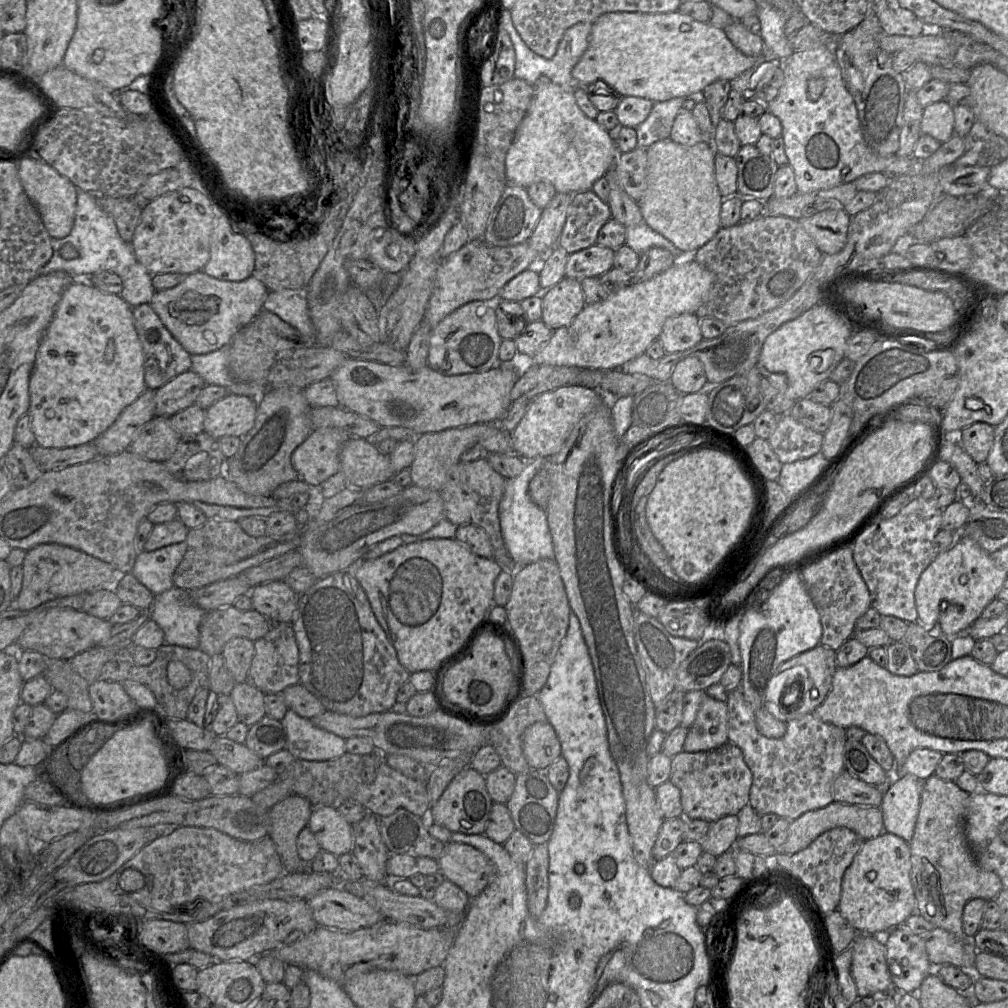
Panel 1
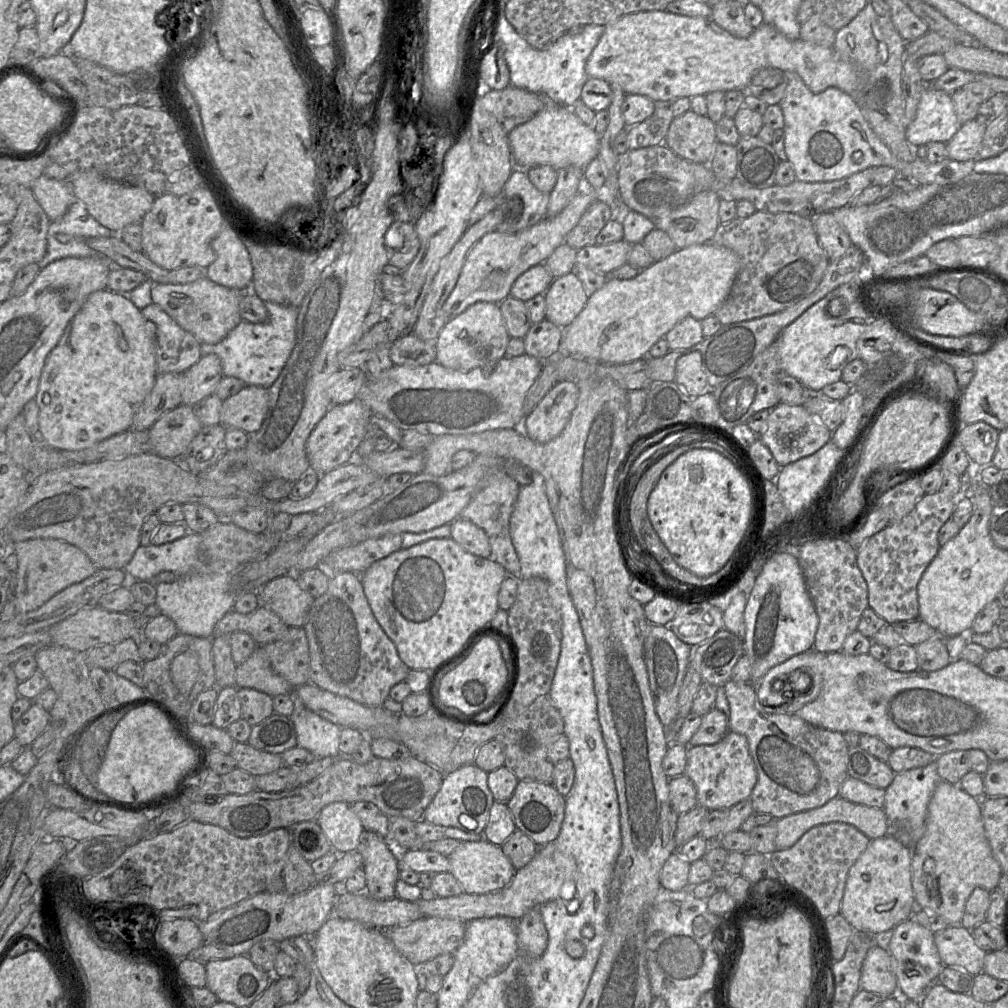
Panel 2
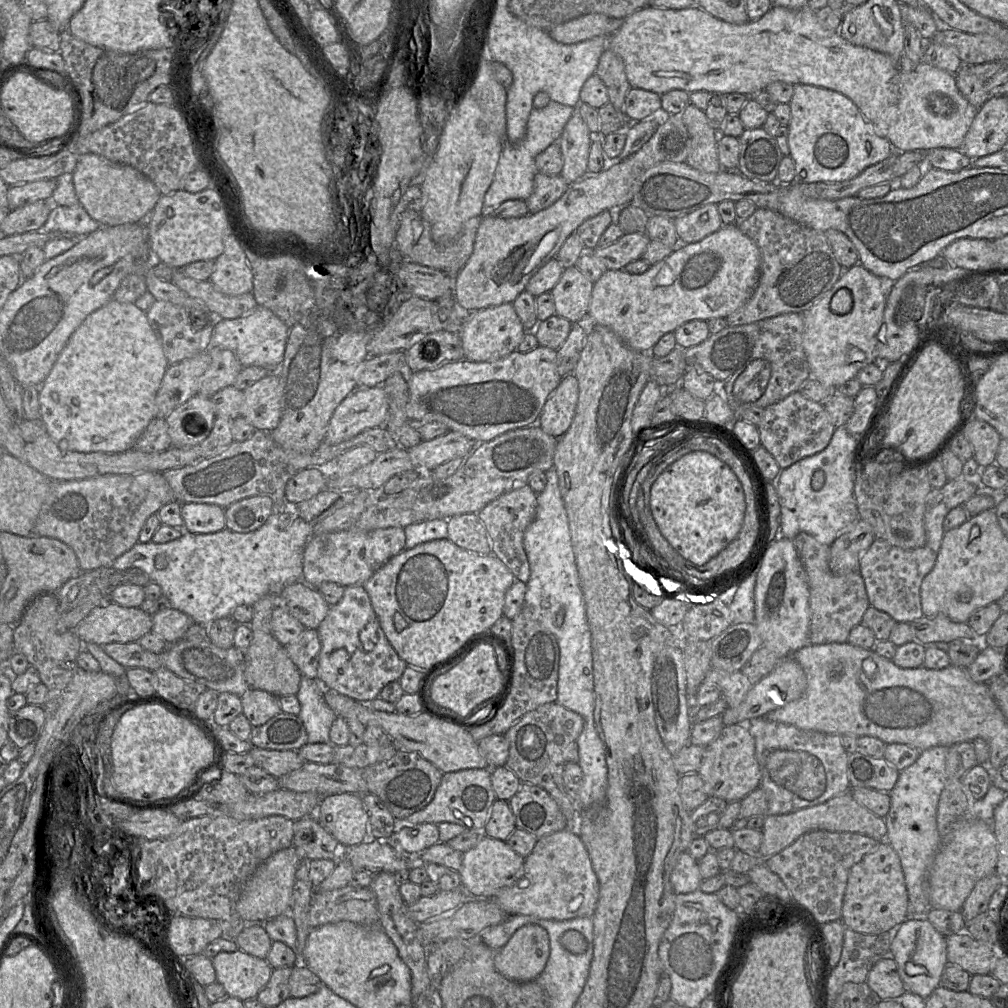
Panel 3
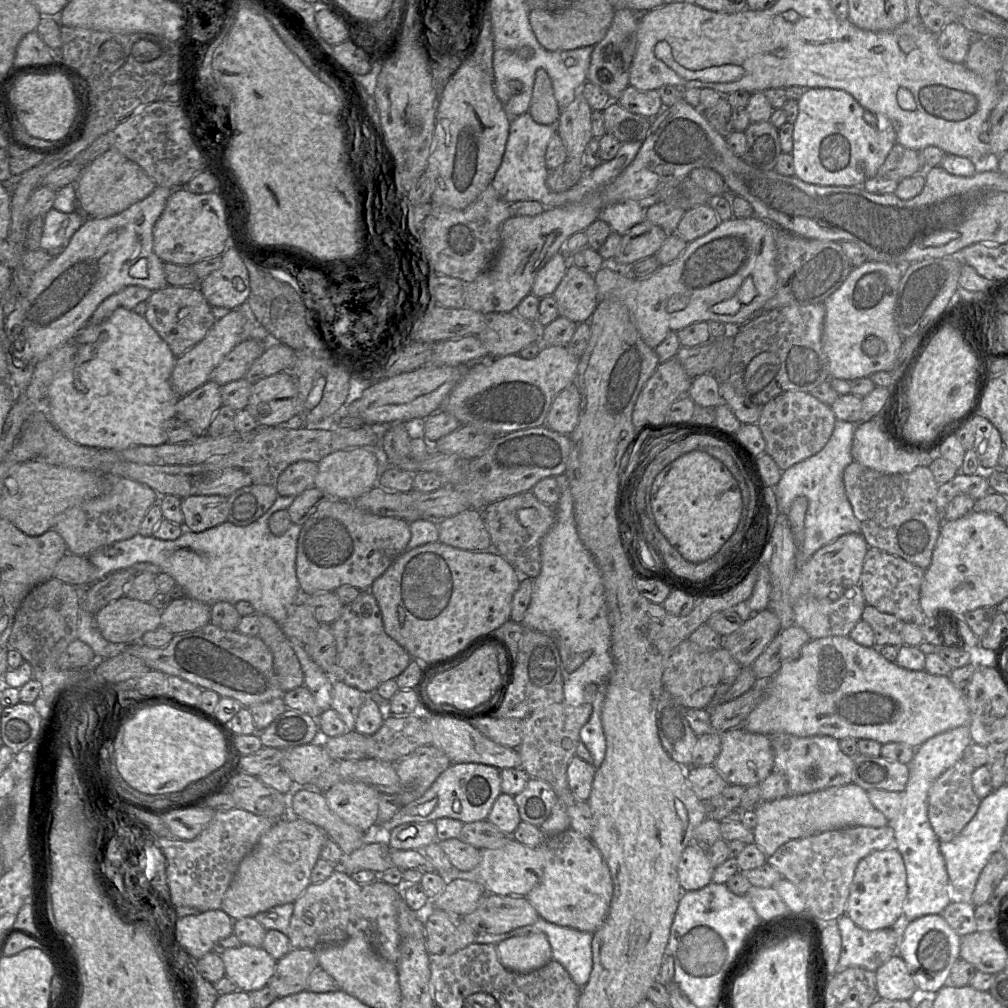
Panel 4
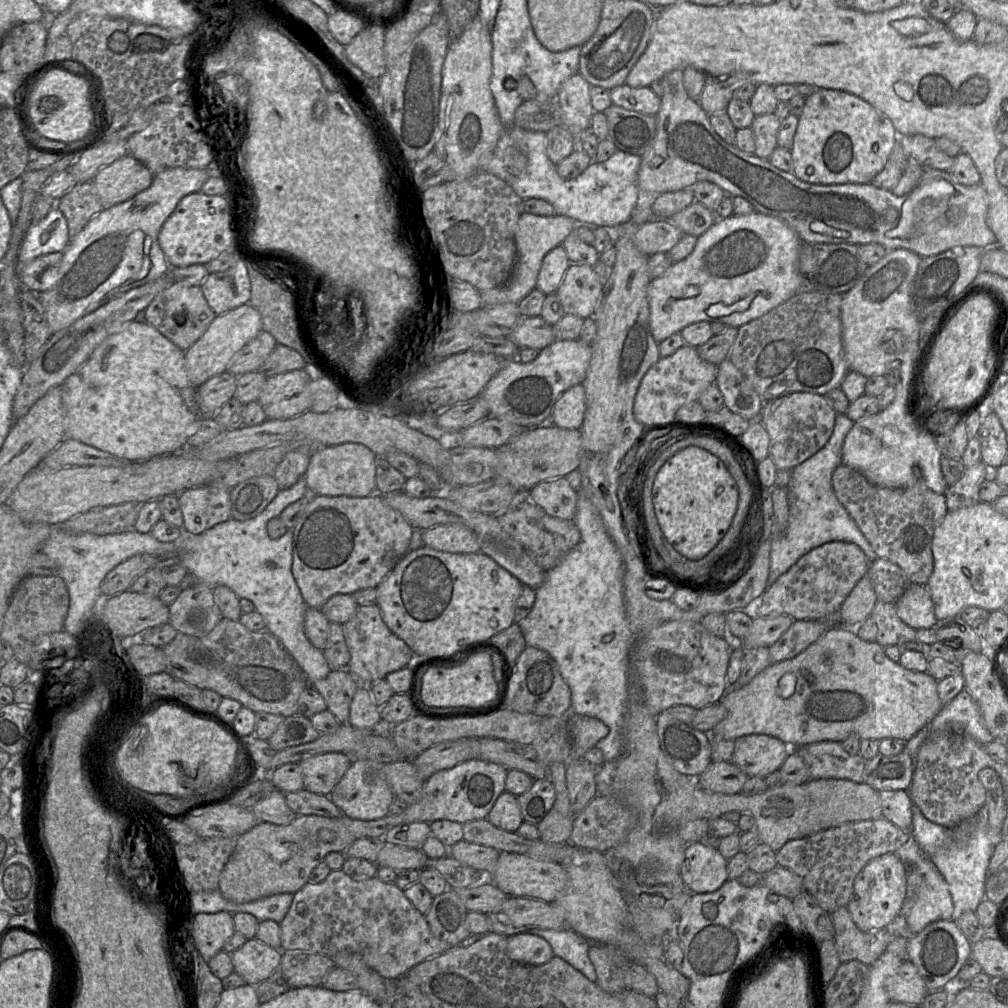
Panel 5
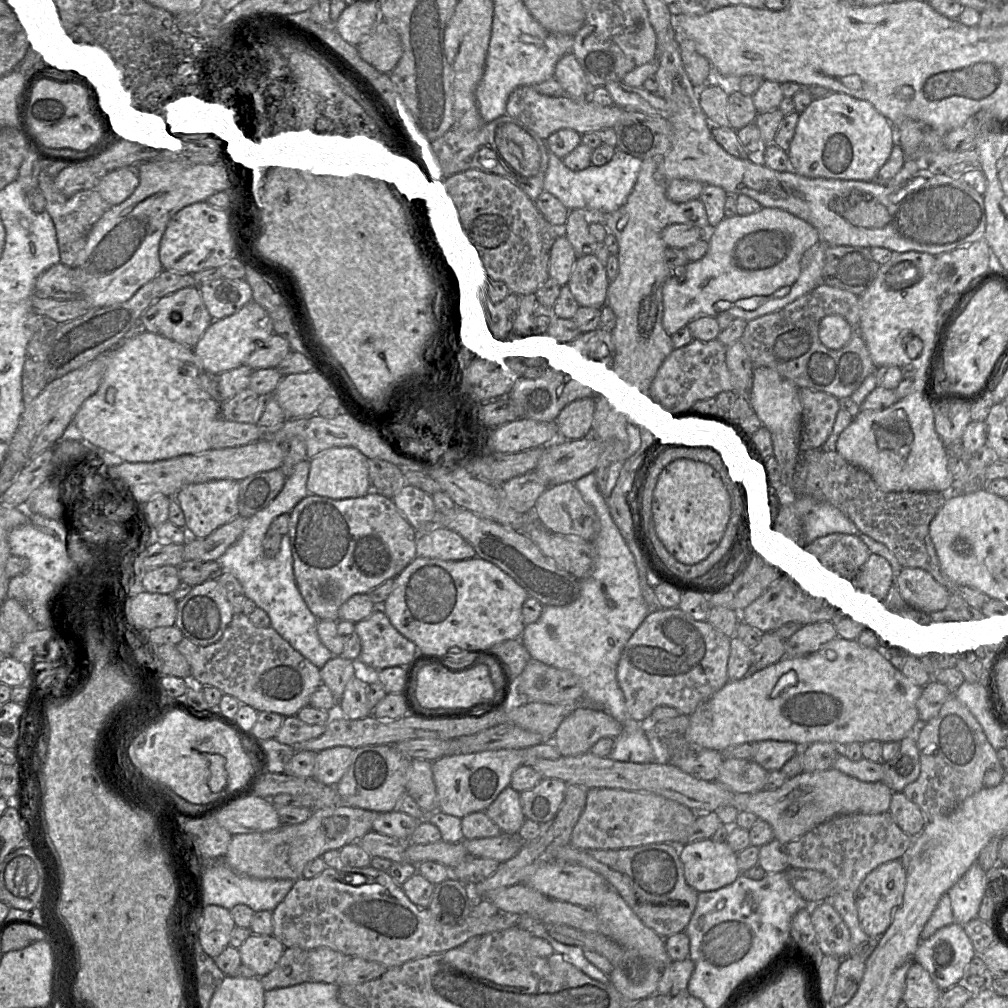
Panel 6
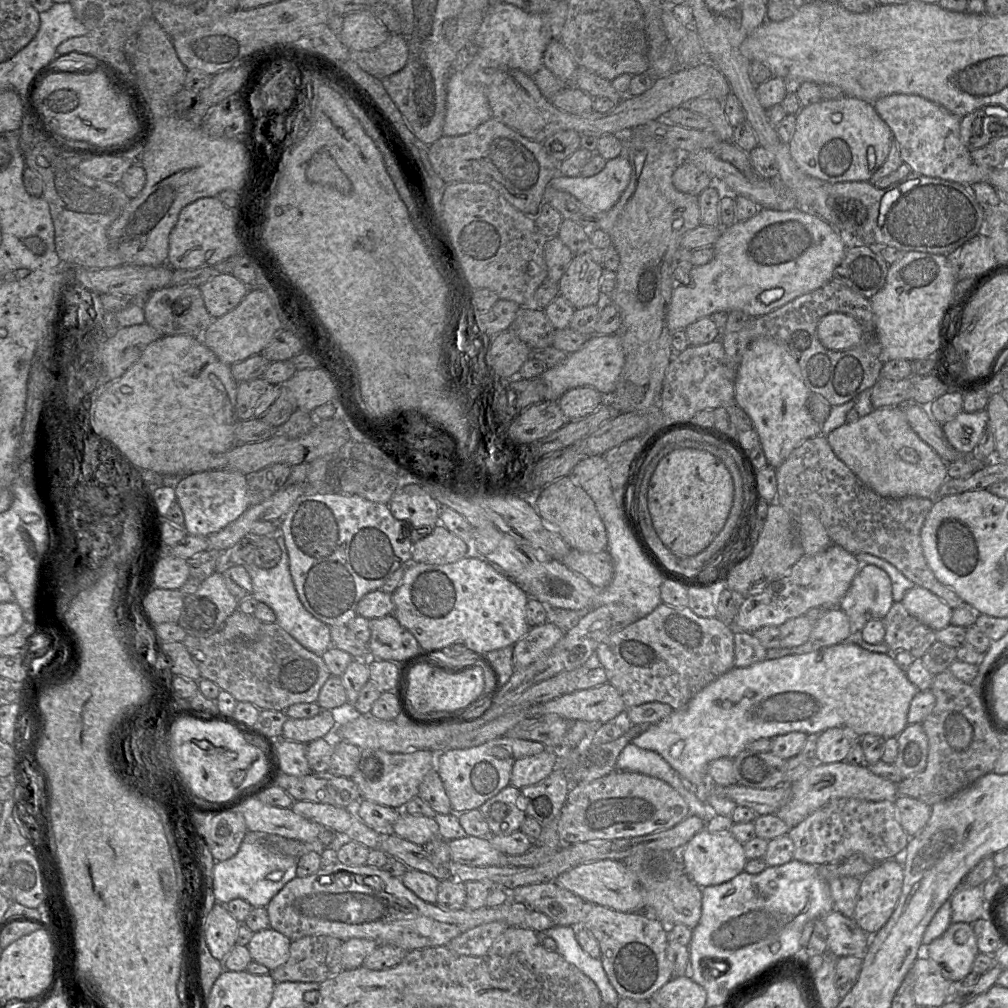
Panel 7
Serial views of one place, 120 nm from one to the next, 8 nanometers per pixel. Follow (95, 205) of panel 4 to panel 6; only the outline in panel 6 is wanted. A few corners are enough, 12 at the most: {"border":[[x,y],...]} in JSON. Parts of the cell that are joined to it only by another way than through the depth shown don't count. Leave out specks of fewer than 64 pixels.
{"border":[[134,164],[103,175],[98,190],[111,206],[132,195]]}

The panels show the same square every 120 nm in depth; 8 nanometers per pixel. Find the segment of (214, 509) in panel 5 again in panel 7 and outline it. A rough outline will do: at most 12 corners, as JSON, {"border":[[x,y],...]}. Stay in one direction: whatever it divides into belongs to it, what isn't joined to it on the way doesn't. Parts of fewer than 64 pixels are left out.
{"border":[[247,476],[164,477],[188,535],[208,537],[250,506]]}

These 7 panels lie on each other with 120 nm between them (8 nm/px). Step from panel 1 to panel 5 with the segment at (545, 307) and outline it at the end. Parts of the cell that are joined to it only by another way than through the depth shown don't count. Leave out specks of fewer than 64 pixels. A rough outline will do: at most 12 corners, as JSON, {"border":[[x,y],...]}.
{"border":[[570,263],[556,294],[565,314],[593,317],[602,287]]}

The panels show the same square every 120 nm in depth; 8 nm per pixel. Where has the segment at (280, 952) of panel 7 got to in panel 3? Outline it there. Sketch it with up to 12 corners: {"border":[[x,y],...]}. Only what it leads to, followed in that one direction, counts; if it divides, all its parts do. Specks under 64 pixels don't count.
{"border":[[241,949],[211,960],[228,996],[256,998],[273,972]]}

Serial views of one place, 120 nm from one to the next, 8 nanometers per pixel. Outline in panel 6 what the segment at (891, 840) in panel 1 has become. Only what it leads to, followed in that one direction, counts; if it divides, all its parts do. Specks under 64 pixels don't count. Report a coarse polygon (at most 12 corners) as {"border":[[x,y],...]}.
{"border":[[899,859],[872,870],[855,892],[861,927],[880,937],[903,901]]}

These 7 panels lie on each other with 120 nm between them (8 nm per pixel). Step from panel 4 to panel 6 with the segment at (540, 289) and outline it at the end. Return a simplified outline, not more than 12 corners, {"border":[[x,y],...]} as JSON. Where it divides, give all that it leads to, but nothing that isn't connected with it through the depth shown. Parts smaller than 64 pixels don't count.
{"border":[[565,235],[555,239],[548,256],[548,279],[561,288],[576,261]]}

